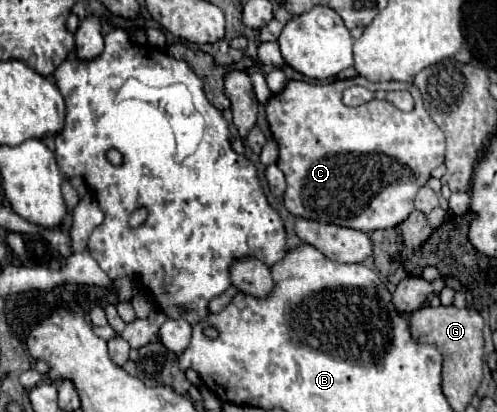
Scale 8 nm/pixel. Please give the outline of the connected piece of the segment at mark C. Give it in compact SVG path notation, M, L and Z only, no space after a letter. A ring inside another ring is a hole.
M357 75L325 85L289 81L283 91L271 95L267 121L279 145L277 165L287 177L283 203L289 213L321 223L343 225L365 233L391 229L409 217L415 209L413 199L419 187L443 163L445 137L425 111L423 97L415 85L397 81L381 83L385 91L405 89L413 95L415 109L409 113L385 99L347 107L341 101L347 85L373 89L373 83Z

